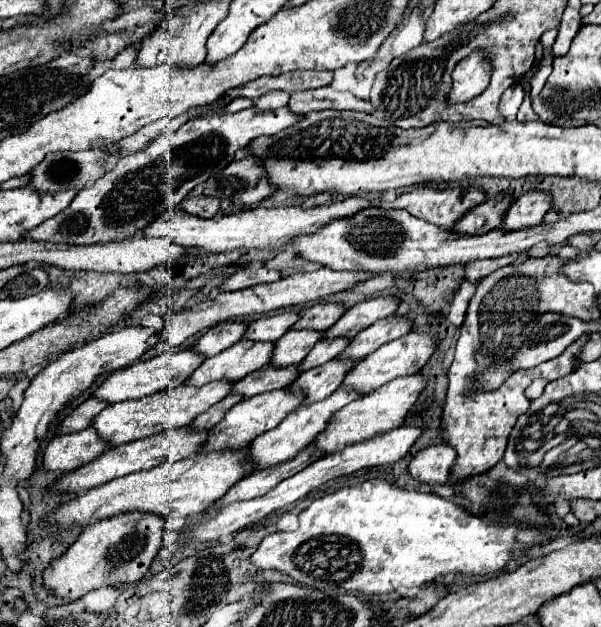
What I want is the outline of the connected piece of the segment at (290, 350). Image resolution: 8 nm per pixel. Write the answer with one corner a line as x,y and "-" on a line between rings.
291,329
277,343
273,353
273,365
293,365
301,363
303,357
323,339
323,331
315,329

